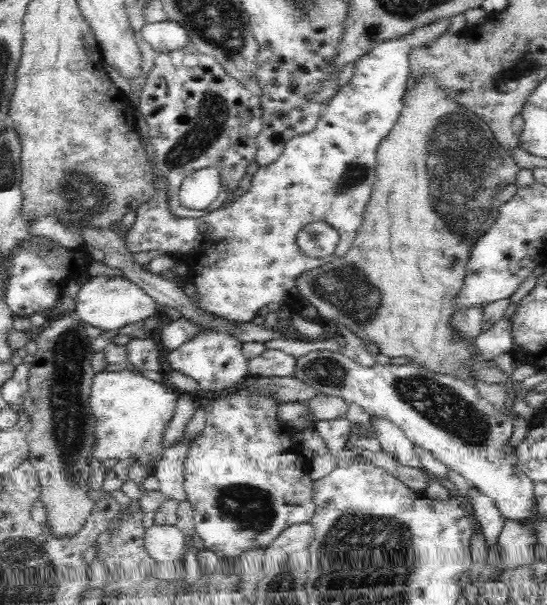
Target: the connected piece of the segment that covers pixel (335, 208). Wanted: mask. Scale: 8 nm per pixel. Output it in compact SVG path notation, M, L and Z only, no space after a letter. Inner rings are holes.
M442 18L436 22L432 22L427 26L419 27L416 30L412 30L409 34L401 35L401 37L389 39L382 43L379 43L374 49L371 49L368 53L362 55L357 61L356 69L348 82L341 86L338 90L338 93L334 98L327 104L327 108L324 109L321 119L317 123L317 127L314 129L314 132L294 137L287 145L286 149L282 152L282 155L276 159L270 165L266 167L261 167L256 173L253 174L253 179L249 189L242 195L235 198L233 201L227 204L222 204L218 209L210 210L208 213L204 214L199 218L177 218L172 214L170 210L170 204L168 204L168 187L169 184L164 177L156 176L154 179L154 193L153 198L150 201L144 202L136 211L136 220L134 221L131 228L127 231L124 239L124 246L126 246L126 251L130 254L134 253L150 253L155 251L156 253L162 253L164 256L170 256L173 259L181 261L191 261L191 264L188 264L188 267L193 268L196 275L194 275L194 285L198 288L199 295L201 298L199 302L193 300L204 310L218 316L218 318L224 318L232 322L247 322L254 317L254 313L264 307L264 305L270 305L270 303L279 303L284 308L290 309L293 312L300 312L305 307L310 307L310 303L307 303L306 299L302 297L302 294L299 293L296 283L298 279L306 273L306 271L312 271L312 269L318 269L326 263L334 261L334 258L342 257L346 254L354 244L354 241L357 239L358 230L363 223L363 217L366 213L366 206L368 200L370 199L372 193L372 186L377 179L376 172L376 163L377 159L375 158L375 153L378 148L378 145L381 143L382 139L388 135L394 127L398 115L402 111L402 96L406 87L408 77L410 77L410 71L408 71L408 57L410 57L410 51L414 51L415 48L423 47L424 44L430 44L432 40L438 39L439 36L444 35L446 31L450 29L450 19ZM316 221L323 221L327 223L332 229L336 230L338 234L338 245L336 249L329 256L324 256L321 258L312 258L308 257L306 253L300 250L300 247L297 243L298 235L300 231L310 225L310 223L316 223Z

